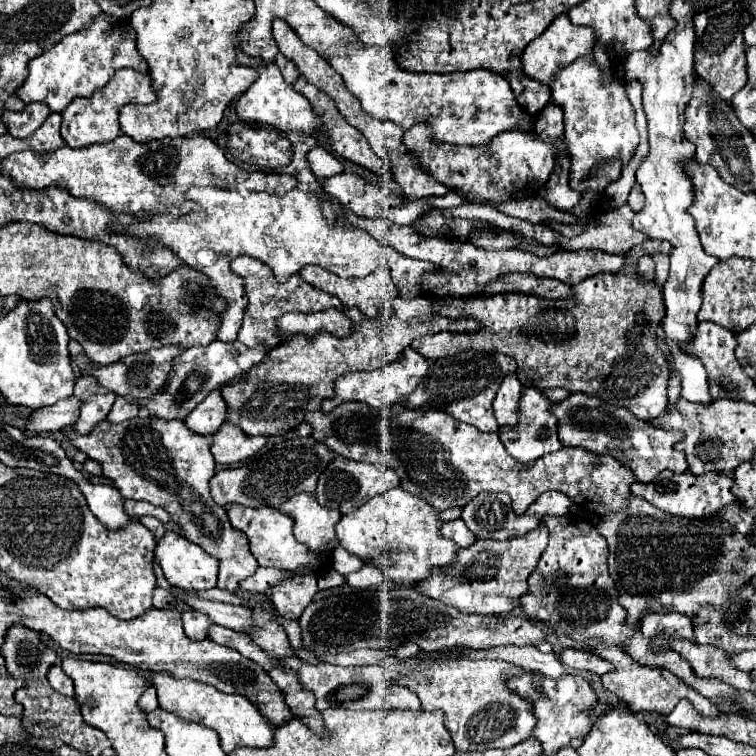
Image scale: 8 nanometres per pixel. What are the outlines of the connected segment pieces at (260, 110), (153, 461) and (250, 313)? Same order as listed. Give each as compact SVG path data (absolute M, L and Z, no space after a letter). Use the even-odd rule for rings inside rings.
M238 50L238 62L244 64L244 66L252 66L256 68L256 72L260 74L258 80L240 96L238 104L236 104L236 112L238 116L244 120L244 122L256 122L256 124L262 124L262 126L270 126L270 128L278 128L282 132L288 132L288 130L296 130L296 132L304 132L304 134L312 134L316 130L320 130L318 126L318 118L314 116L314 110L310 110L310 102L298 94L292 84L288 84L278 66L272 62L272 64L266 64L266 66L260 66L258 58L252 58L244 52Z
M136 416L122 424L102 420L86 436L74 434L72 426L62 428L62 432L68 436L74 448L86 452L90 460L102 466L102 476L110 480L124 498L144 500L164 508L170 514L172 522L180 526L182 536L198 544L204 552L220 562L216 588L240 596L242 600L246 600L242 606L250 606L250 610L254 610L254 626L258 626L258 630L250 630L250 640L254 640L266 654L270 654L270 658L296 656L288 642L284 626L276 620L276 610L270 598L266 594L240 590L240 582L256 572L258 562L248 550L246 536L230 526L226 508L220 508L210 496L208 482L214 476L216 468L214 456L210 454L212 436L194 434L184 420L162 422L162 418L154 416ZM260 602L266 602L266 606L260 606Z
M238 256L234 262L232 262L232 270L236 274L240 274L246 282L246 296L248 296L248 306L246 306L246 312L244 312L242 328L240 328L240 334L238 334L238 340L246 346L272 346L276 348L278 346L278 330L274 330L274 322L286 314L286 312L302 312L302 314L314 314L314 312L324 312L324 310L330 310L330 308L338 308L338 310L344 310L342 302L328 294L328 292L322 292L314 286L310 286L308 282L304 282L300 278L300 274L292 274L288 278L288 282L280 284L274 280L274 274L272 270L256 260L256 258L250 258L250 256Z

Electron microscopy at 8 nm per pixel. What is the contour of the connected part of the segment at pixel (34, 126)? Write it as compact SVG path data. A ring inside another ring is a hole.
M38 102L38 104L28 104L22 112L4 110L2 122L6 124L8 134L12 134L14 138L26 138L32 136L48 116L50 116L50 108Z

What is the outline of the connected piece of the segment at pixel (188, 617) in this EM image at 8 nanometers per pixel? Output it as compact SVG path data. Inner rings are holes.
M188 610L182 614L182 624L184 624L184 632L188 638L192 640L204 640L208 626L212 624L210 618L206 614L200 614L196 610Z

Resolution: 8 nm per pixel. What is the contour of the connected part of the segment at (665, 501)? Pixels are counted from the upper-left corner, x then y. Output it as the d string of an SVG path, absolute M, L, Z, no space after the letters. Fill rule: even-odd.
M664 470L652 482L646 482L646 484L634 482L630 486L630 490L632 490L634 496L640 496L640 498L648 500L652 506L656 506L656 508L660 508L668 514L682 516L682 518L708 518L708 516L714 516L722 508L736 502L734 494L732 494L732 486L734 486L734 480L726 474L720 474L720 472L710 472L710 474L696 476L696 474L690 474L690 472L676 474L676 472Z

